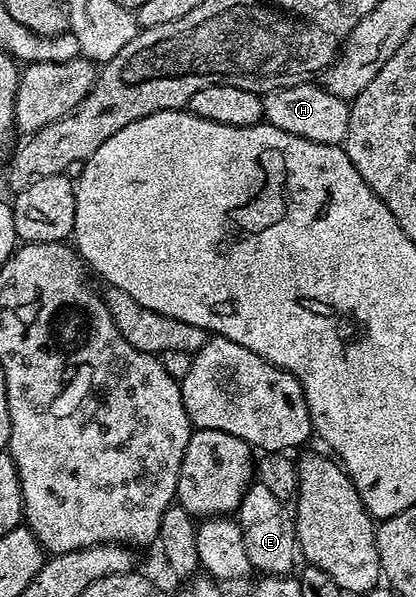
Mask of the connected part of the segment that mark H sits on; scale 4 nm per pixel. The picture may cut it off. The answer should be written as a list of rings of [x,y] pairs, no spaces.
[[[306,82],[264,93],[261,105],[265,111],[264,123],[275,126],[287,134],[307,138],[307,142],[344,145],[349,133],[350,101],[331,94],[328,88],[317,82]]]

